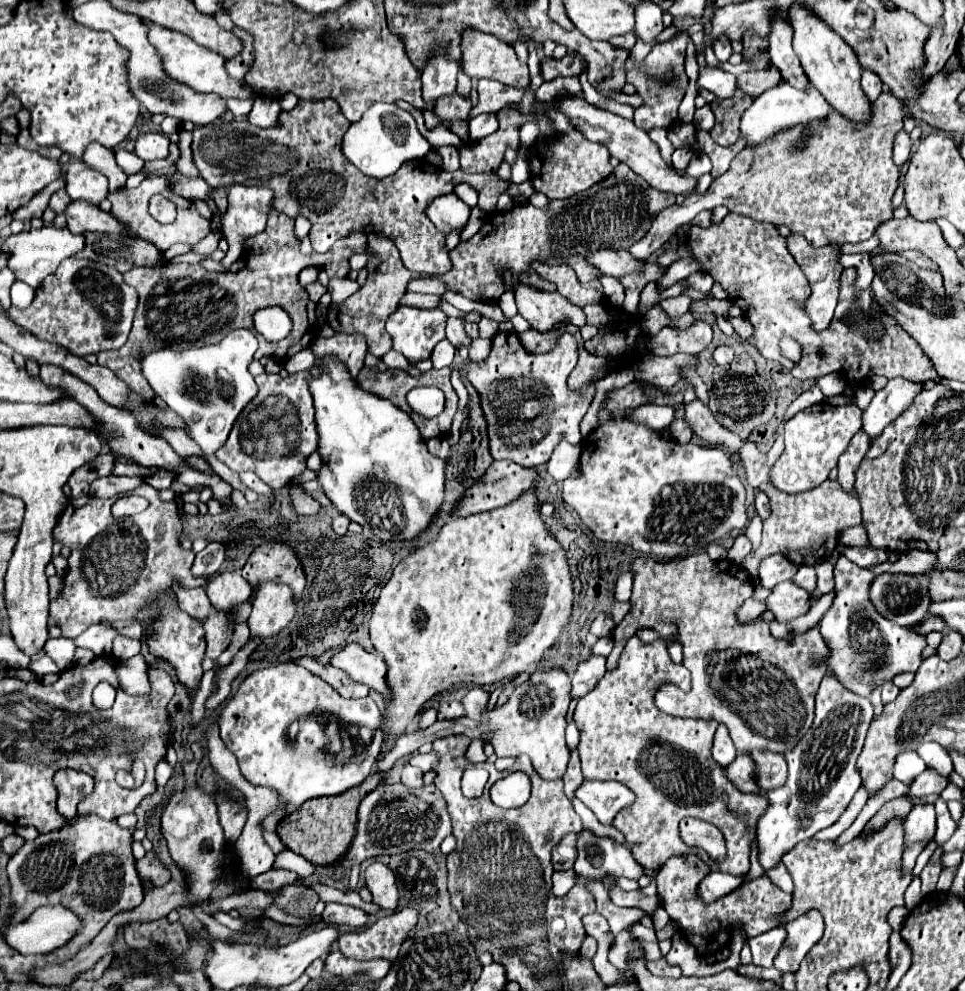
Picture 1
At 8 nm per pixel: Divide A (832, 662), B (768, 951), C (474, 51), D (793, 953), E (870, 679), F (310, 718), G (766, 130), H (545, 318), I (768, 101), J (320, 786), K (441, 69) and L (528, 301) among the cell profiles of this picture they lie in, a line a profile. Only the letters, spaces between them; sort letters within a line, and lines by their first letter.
A E
B
C
D
F J
G I
H L
K

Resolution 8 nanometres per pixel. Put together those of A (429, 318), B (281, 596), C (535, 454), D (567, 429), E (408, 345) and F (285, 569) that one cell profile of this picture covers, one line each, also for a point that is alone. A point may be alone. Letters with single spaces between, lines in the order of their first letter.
A E
B
C D
F

